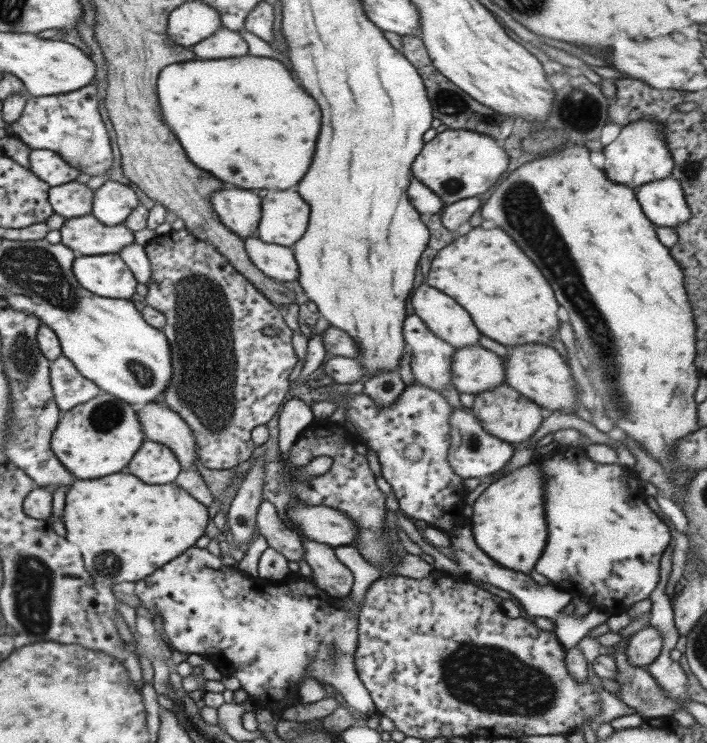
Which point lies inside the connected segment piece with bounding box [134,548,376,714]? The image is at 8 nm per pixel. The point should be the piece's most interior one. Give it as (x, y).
(267, 635)

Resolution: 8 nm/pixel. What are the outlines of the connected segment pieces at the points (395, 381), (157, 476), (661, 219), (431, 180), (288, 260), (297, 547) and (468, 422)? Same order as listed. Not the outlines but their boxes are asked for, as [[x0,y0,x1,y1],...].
[[364,370,406,408],[128,439,182,484],[635,176,690,228],[412,129,508,204],[243,236,299,282],[256,500,306,562],[448,408,515,478]]

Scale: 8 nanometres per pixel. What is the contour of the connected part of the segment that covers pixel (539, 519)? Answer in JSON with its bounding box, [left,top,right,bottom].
[471,463,547,574]

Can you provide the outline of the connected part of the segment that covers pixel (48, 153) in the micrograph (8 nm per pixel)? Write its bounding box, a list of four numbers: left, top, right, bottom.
[29,150,81,187]

